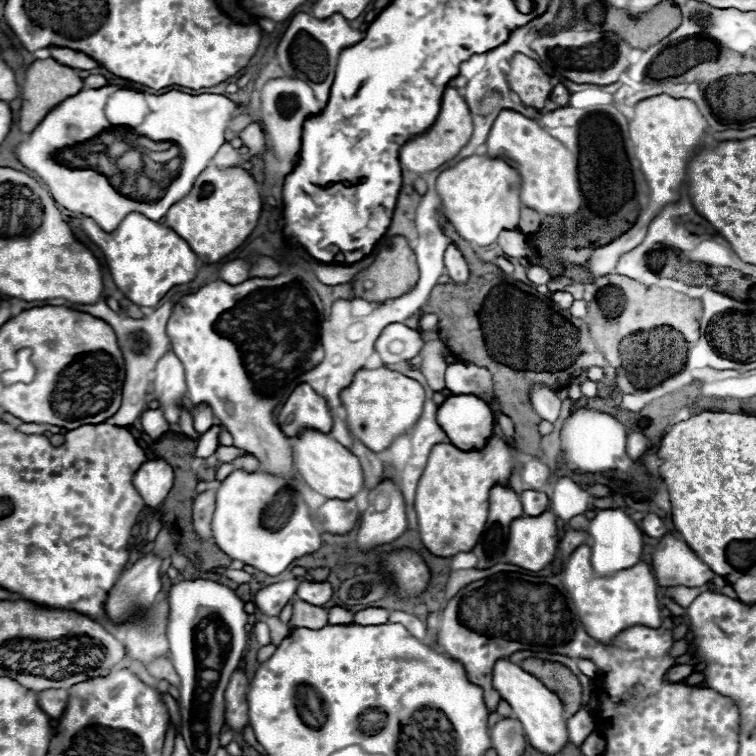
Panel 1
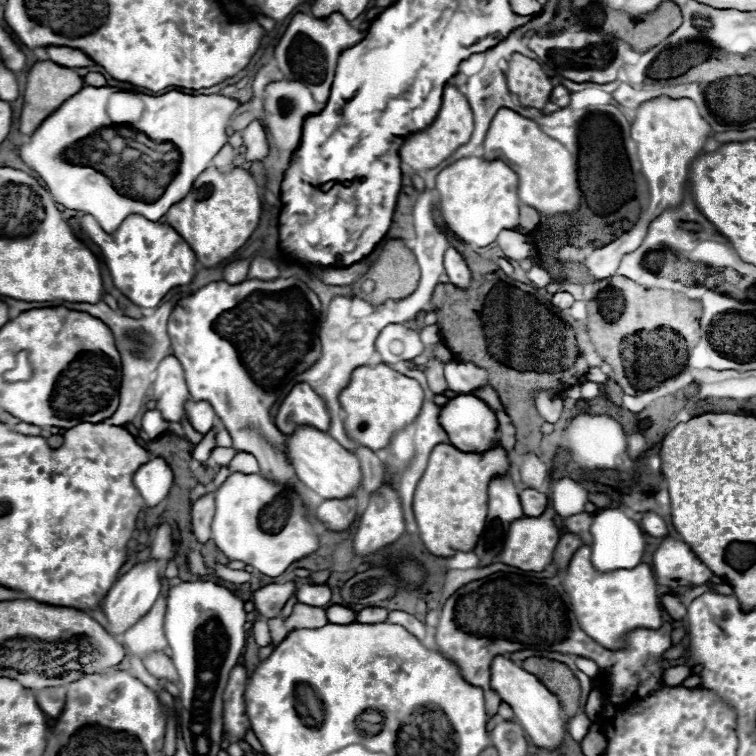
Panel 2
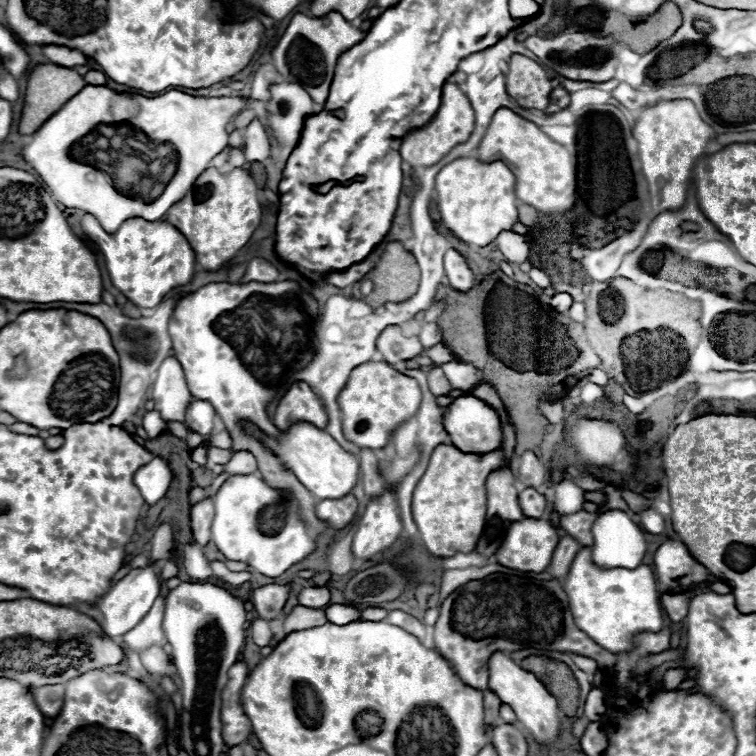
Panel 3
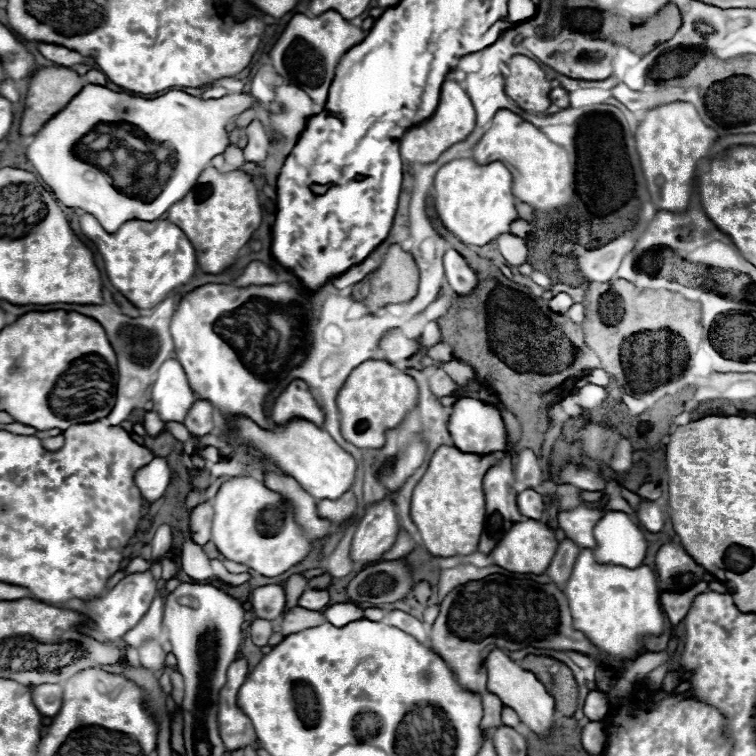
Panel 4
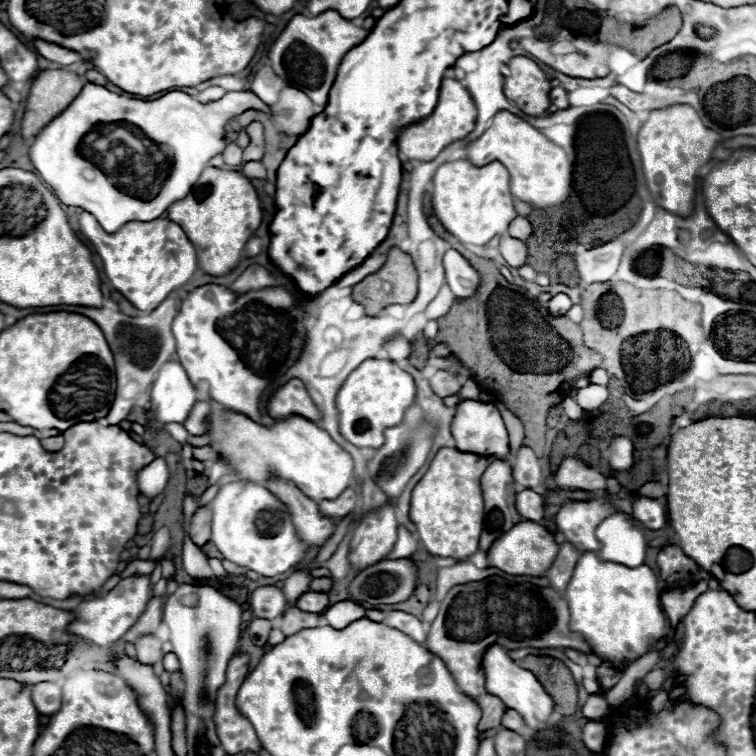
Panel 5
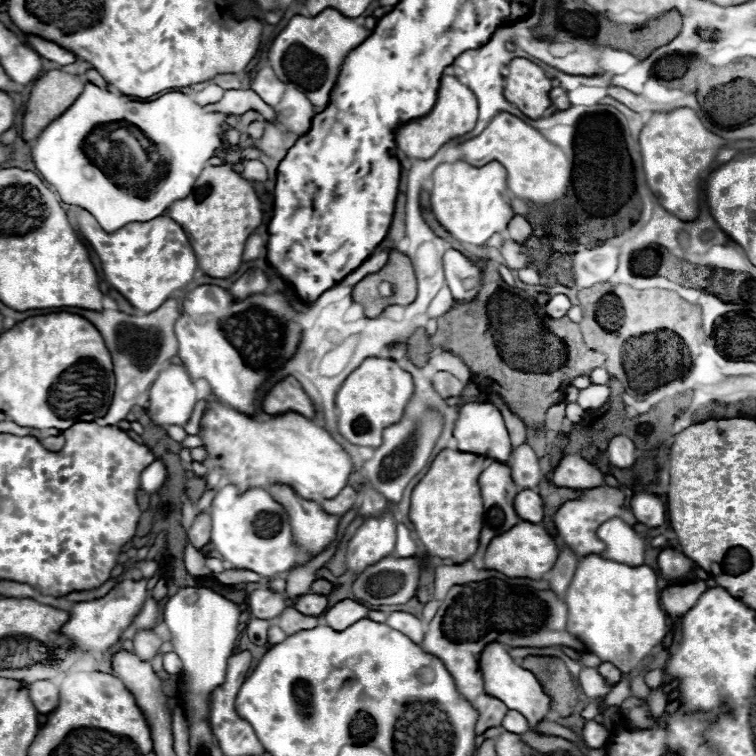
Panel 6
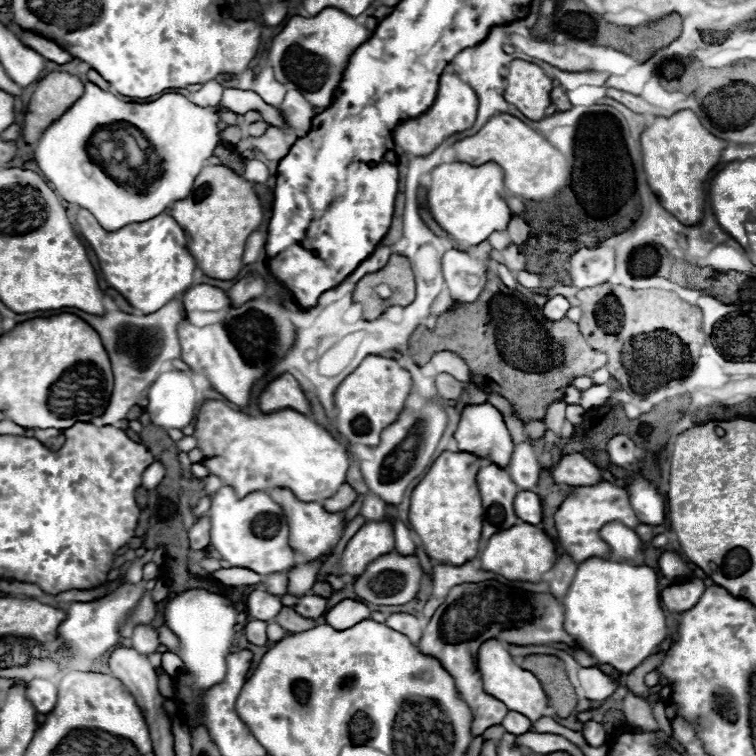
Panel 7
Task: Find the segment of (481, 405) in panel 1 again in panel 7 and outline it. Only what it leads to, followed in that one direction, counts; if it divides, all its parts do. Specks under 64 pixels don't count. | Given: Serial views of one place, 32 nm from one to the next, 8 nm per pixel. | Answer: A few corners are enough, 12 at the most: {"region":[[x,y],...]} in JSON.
{"region":[[492,404],[466,406],[454,438],[460,452],[506,468],[514,450]]}

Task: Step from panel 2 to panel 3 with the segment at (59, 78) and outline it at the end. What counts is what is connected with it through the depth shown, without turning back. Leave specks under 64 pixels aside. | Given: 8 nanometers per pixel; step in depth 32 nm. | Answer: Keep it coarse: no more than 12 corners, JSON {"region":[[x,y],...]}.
{"region":[[72,68],[28,76],[20,134],[34,134],[86,86]]}

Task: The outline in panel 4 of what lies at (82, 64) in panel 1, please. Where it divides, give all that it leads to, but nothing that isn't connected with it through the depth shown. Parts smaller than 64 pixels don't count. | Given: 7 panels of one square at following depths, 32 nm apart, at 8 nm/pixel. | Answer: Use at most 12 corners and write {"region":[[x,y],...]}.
{"region":[[38,44],[38,50],[60,66],[80,64],[78,52],[56,46]]}

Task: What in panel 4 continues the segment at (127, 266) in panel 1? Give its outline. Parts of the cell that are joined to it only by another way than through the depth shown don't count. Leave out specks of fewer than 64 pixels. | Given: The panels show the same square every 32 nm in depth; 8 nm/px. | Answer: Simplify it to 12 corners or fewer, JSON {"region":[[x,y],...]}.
{"region":[[90,214],[80,230],[112,286],[158,306],[196,272],[196,252],[168,220],[128,220],[114,234]]}

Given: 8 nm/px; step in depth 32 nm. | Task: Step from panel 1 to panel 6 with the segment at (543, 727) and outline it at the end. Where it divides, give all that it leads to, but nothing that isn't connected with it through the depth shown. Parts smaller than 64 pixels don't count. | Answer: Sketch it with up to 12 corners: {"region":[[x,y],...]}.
{"region":[[482,648],[486,694],[534,728],[550,710],[538,678],[506,652]]}

